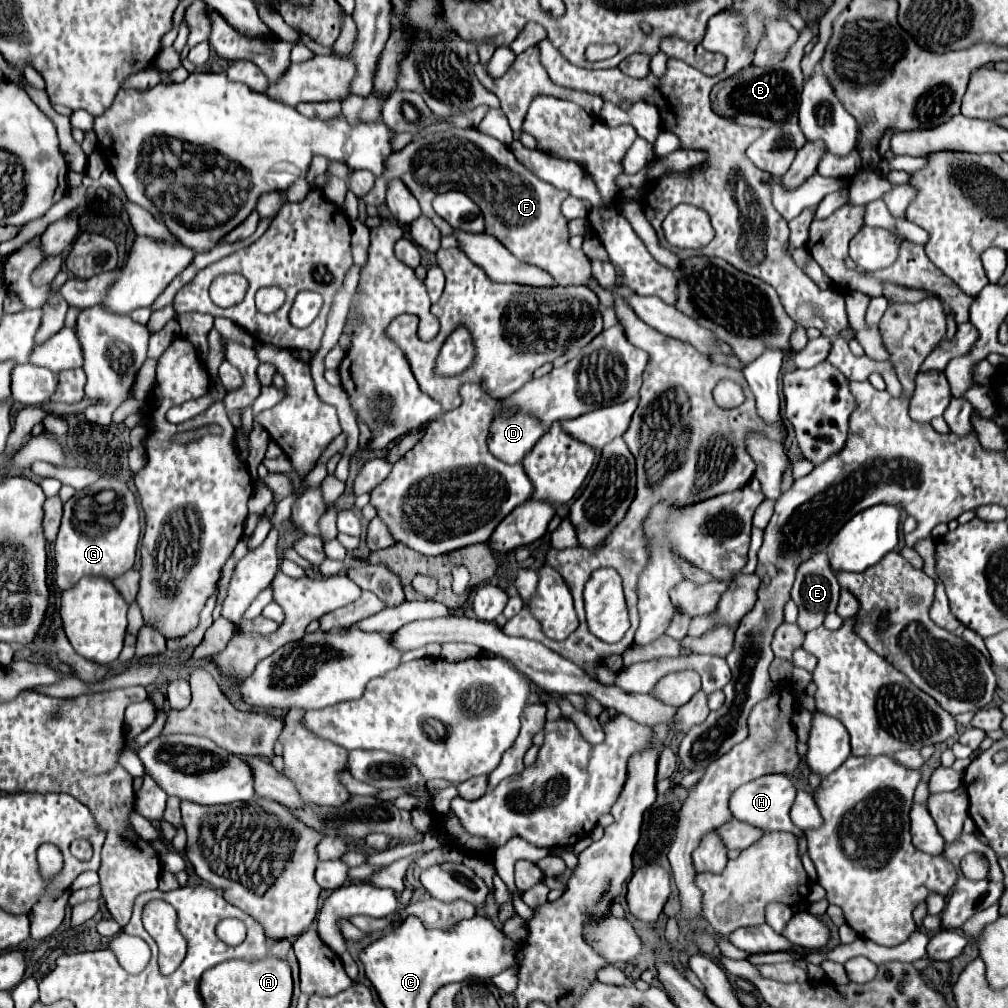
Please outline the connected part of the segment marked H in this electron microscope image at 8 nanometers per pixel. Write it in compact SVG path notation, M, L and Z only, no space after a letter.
M764 775L764 777L758 777L758 779L742 785L740 789L736 789L734 795L730 797L730 809L738 821L746 821L754 827L760 827L766 833L790 831L798 837L804 837L804 833L800 829L796 829L790 821L790 807L792 807L792 801L796 799L796 793L798 791L796 791L792 777L788 777L788 775Z

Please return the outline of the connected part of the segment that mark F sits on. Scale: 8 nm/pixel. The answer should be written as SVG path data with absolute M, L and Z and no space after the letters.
M446 129L414 139L404 149L394 151L388 157L384 177L376 179L376 185L362 197L362 201L366 205L382 205L386 181L390 177L404 179L418 203L428 195L428 191L434 193L434 189L436 193L466 193L482 209L486 231L494 235L516 259L548 271L556 283L584 285L590 277L588 257L568 245L568 227L564 215L560 213L560 205L568 193L524 169L516 161L514 153L494 137L480 133L478 129Z

